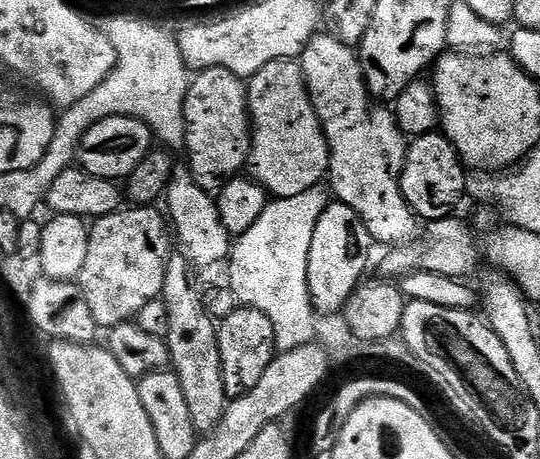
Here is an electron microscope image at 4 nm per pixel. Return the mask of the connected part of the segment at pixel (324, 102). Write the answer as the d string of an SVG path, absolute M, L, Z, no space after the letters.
M318 35L312 37L307 43L305 50L301 52L299 64L301 67L301 73L305 76L305 86L309 92L309 98L313 104L313 110L319 119L321 130L325 132L325 138L329 144L329 171L327 174L327 185L331 190L332 196L336 198L336 200L342 201L347 207L351 207L351 211L355 211L355 215L359 215L359 219L363 219L363 223L367 227L369 236L374 242L382 241L382 246L385 247L404 245L412 242L414 238L418 236L417 225L419 226L419 218L417 214L413 212L413 208L407 203L407 199L403 199L403 191L401 190L401 172L403 171L403 163L405 162L407 138L405 134L401 132L401 128L397 125L397 118L392 108L377 107L381 109L372 109L372 107L369 106L369 104L371 104L371 98L367 91L367 87L365 86L365 80L363 79L360 56L358 56L350 46L345 45L338 36L330 35L330 37L324 37L324 35Z

